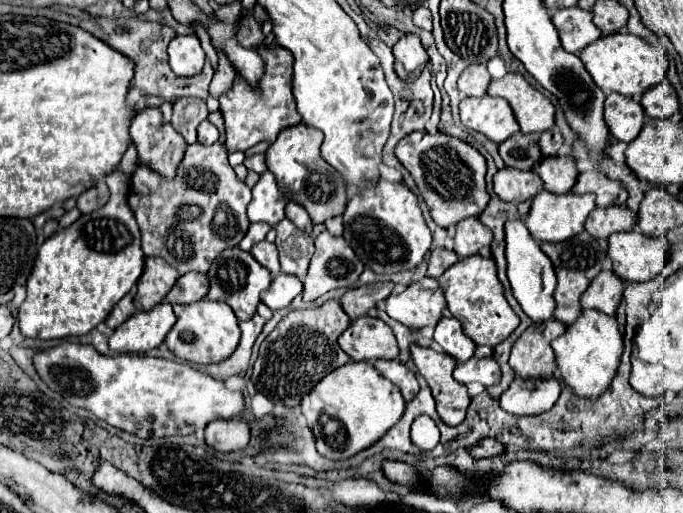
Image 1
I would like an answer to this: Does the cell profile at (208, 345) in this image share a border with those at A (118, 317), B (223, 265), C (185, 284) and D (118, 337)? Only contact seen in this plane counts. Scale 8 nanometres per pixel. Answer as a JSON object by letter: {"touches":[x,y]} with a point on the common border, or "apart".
{"A":"apart","B":{"touches":[226,303]},"C":{"touches":[188,303]},"D":{"touches":[173,325]}}

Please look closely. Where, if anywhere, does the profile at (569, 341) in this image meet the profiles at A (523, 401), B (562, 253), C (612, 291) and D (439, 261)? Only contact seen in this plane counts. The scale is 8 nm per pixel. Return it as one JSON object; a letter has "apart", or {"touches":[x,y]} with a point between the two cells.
{"A":{"touches":[558,379]},"B":{"touches":[576,318]},"C":{"touches":[600,311]},"D":"apart"}

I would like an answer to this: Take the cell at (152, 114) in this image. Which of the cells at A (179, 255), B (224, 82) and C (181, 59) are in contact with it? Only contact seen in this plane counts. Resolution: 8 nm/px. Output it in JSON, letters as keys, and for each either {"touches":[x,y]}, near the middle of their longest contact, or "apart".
{"A":{"touches":[159,175]},"B":"apart","C":"apart"}

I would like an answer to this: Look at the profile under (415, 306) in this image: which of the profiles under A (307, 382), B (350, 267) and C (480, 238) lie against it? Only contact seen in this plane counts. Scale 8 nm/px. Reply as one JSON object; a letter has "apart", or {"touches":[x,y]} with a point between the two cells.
{"A":"apart","B":"apart","C":"apart"}

